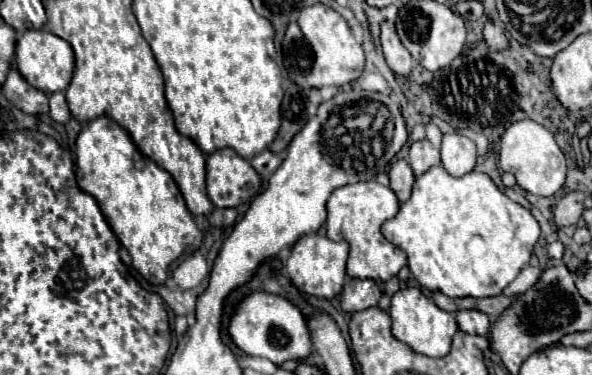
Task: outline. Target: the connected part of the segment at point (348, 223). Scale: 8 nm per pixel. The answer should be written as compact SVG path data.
M359 181L355 185L343 185L333 191L327 201L327 237L331 241L345 239L349 243L349 259L347 259L347 275L357 279L375 279L387 281L399 273L403 265L407 265L407 255L389 243L381 235L381 225L395 217L399 211L399 201L395 193L379 185L377 181Z

